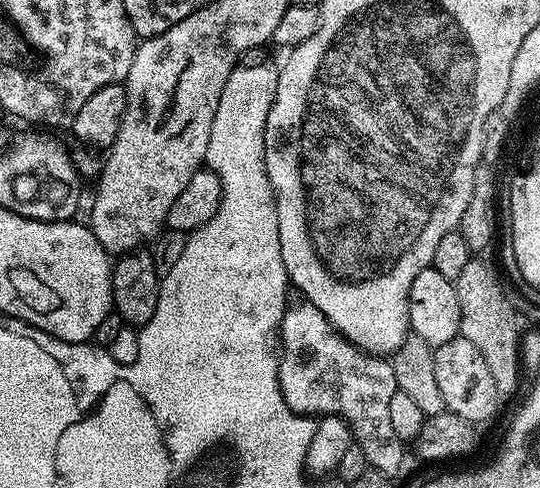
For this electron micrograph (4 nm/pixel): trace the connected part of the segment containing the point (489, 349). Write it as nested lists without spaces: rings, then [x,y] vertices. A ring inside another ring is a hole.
[[[467,264],[463,273],[453,284],[455,297],[459,299],[459,317],[461,318],[460,338],[471,341],[479,349],[491,378],[495,380],[498,396],[505,397],[517,387],[517,378],[522,378],[521,359],[518,347],[521,344],[523,326],[517,320],[517,311],[508,299],[506,288],[497,290],[497,282],[481,264]]]

